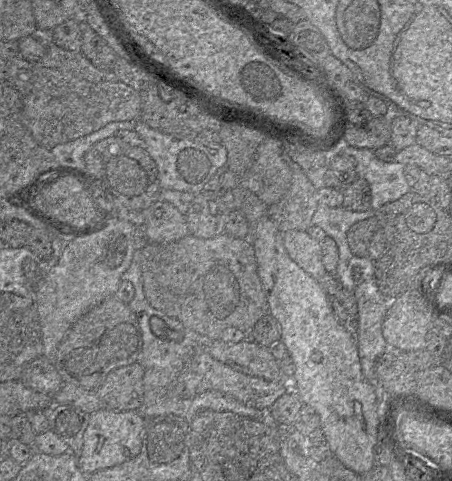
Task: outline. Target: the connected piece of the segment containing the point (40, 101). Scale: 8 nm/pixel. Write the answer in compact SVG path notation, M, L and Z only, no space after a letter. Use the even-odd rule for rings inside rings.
M52 43L45 55L33 63L32 90L25 96L19 119L40 145L52 150L110 122L137 121L140 115L140 93L121 81L113 70L97 68L81 51L70 51Z

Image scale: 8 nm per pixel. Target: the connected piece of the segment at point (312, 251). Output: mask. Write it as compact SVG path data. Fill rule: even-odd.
M286 231L283 244L292 261L315 280L320 280L327 273L322 263L321 243L306 231Z

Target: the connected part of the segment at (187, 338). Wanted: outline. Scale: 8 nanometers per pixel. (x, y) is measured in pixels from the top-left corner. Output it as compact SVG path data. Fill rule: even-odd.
M135 250L132 263L128 270L123 274L123 280L131 282L135 289L134 298L128 305L137 316L142 334L142 350L137 362L139 362L144 368L144 398L138 412L145 419L159 415L174 414L184 418L190 425L192 419L199 411L208 409L218 412L231 411L238 415L263 422L267 425L279 425L271 416L270 408L257 409L246 406L232 396L216 390L205 391L189 398L169 398L167 391L170 384L185 368L192 356L196 353L196 350L203 349L204 340L195 331L185 328L178 320L171 318L163 312L153 308L146 300L141 273L141 250ZM152 317L162 319L171 330L175 330L175 332L178 333L183 333L183 339L181 341L174 341L162 339L156 336L151 329L150 320Z

